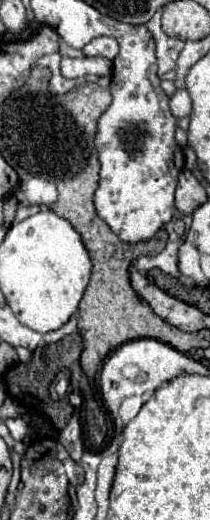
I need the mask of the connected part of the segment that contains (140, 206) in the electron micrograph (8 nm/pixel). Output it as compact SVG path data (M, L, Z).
M109 16L93 20L93 36L105 34L119 42L119 54L113 60L111 104L97 120L95 148L99 152L99 188L93 202L97 214L125 242L141 242L155 236L175 214L173 194L177 176L183 170L183 150L175 142L177 122L169 110L169 96L161 90L157 78L155 40L143 24L123 24Z

